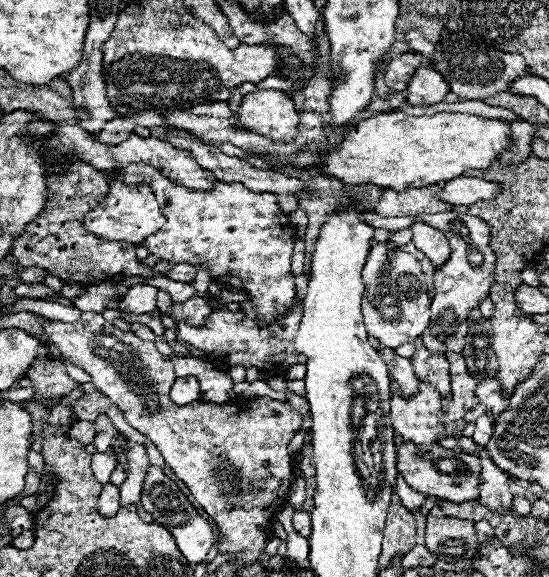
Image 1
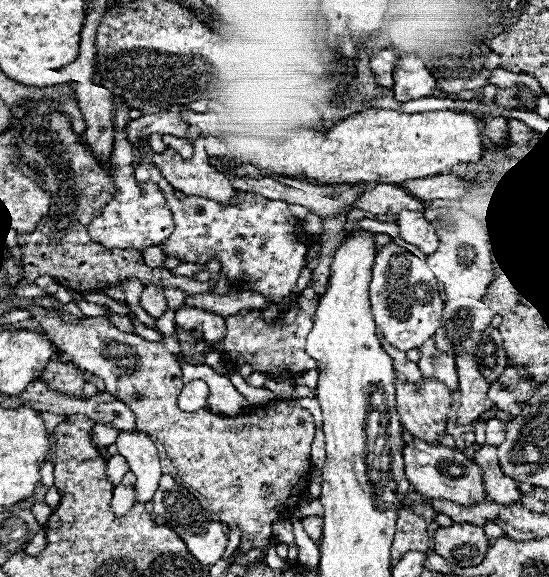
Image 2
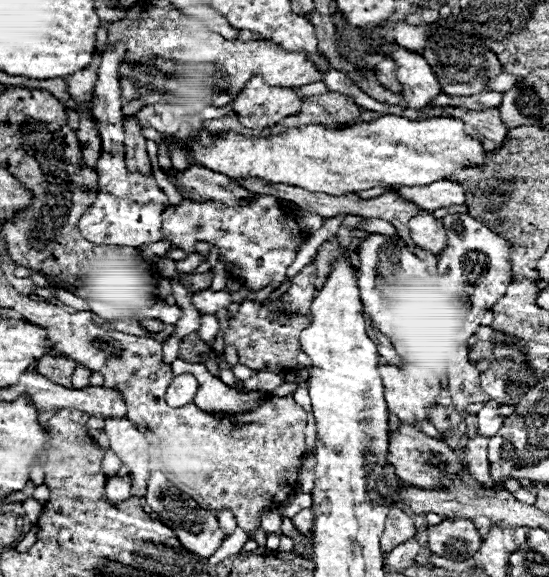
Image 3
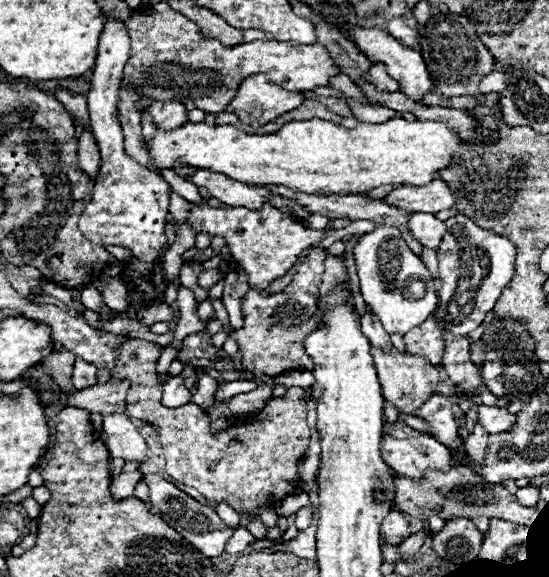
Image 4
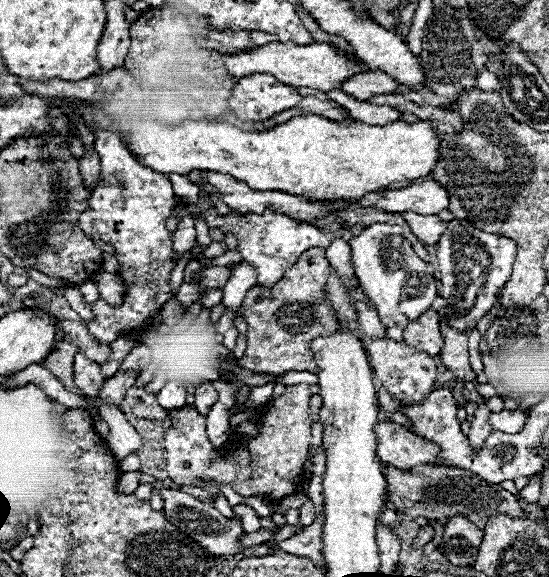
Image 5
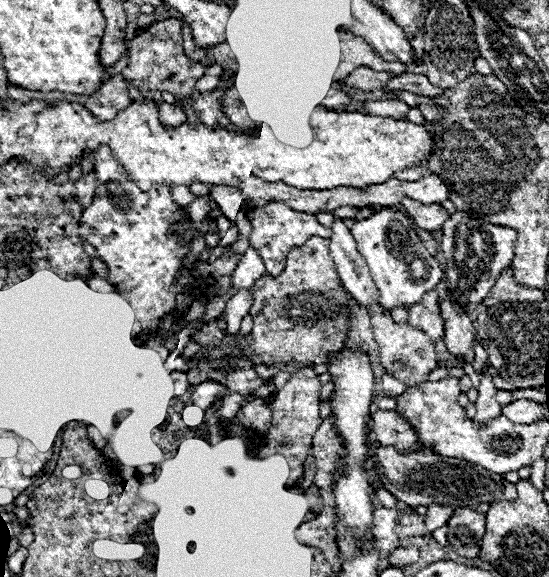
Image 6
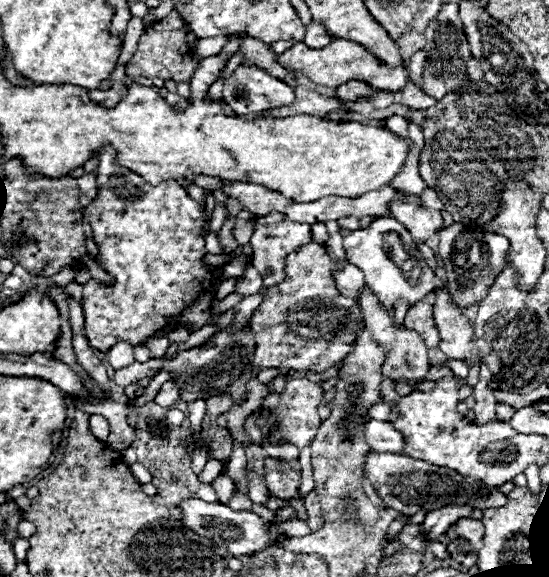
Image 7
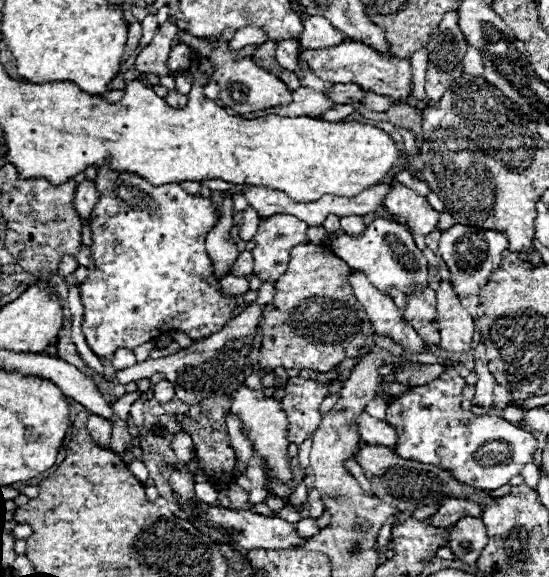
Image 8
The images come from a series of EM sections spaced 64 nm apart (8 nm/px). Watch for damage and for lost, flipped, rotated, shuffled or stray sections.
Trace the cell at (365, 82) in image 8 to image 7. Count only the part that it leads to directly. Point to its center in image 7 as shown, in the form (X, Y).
(336, 64)

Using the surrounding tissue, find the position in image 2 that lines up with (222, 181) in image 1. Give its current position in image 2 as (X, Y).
(232, 186)

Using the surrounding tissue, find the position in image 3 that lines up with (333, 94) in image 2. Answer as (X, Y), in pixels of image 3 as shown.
(343, 99)

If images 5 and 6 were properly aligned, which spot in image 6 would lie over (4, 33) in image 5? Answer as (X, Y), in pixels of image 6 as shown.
(1, 43)

